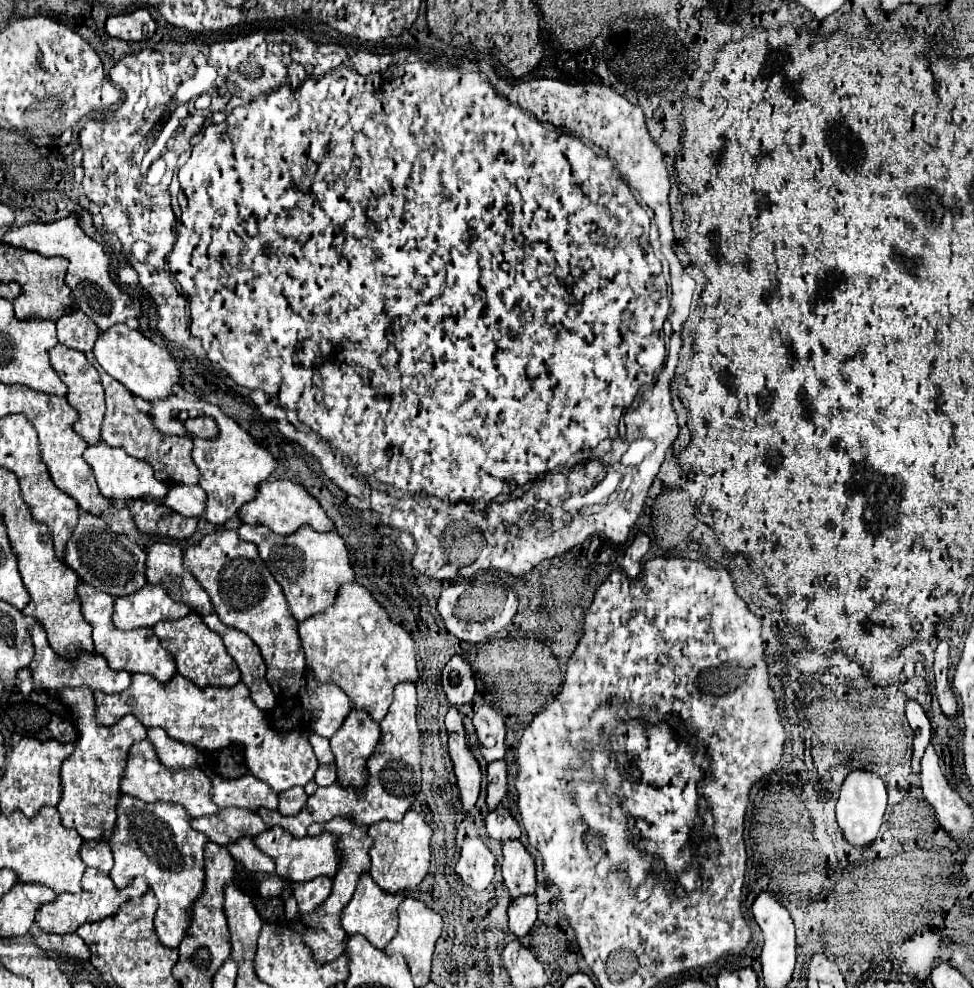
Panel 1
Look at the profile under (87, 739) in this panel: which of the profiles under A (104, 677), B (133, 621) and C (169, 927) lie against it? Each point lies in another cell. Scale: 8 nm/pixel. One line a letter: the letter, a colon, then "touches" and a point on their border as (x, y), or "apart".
A: touches (76, 687)
B: apart
C: touches (116, 818)

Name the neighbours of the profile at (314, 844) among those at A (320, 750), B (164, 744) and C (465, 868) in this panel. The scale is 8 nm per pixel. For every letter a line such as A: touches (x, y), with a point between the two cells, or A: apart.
A: apart
B: apart
C: apart

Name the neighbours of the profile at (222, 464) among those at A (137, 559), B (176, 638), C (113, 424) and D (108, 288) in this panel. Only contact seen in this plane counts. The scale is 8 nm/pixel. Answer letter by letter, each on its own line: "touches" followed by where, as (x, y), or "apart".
A: apart
B: apart
C: touches (193, 460)
D: apart

